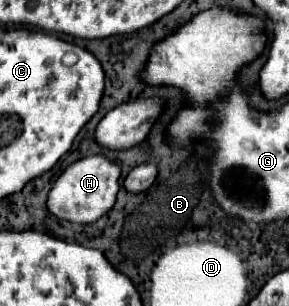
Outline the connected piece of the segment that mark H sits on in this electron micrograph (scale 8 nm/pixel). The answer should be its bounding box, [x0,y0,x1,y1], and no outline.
[46,155,120,223]

